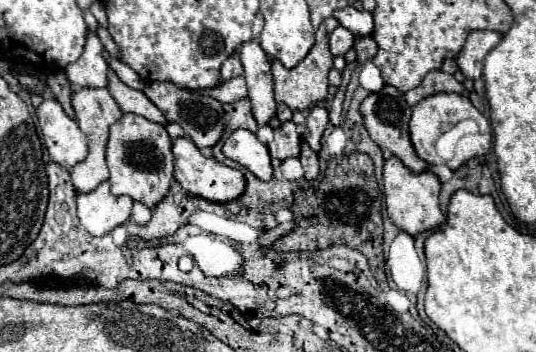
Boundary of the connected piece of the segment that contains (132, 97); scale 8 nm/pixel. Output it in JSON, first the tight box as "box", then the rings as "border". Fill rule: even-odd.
{"box":[108,70,166,124],"border":[[[112,70],[108,72],[108,90],[114,96],[114,100],[118,102],[122,112],[132,112],[132,114],[144,116],[144,118],[148,118],[152,122],[166,124],[164,114],[146,98],[146,94],[140,92],[140,90],[132,90],[126,84],[122,84]]]}

